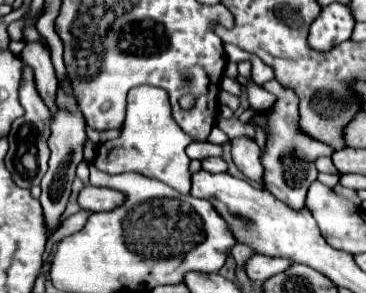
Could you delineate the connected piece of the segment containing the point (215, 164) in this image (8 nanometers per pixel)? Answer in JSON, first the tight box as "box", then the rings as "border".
{"box":[202,158,228,174],"border":[[[204,158],[202,160],[202,170],[208,170],[210,174],[218,174],[218,172],[226,172],[228,166],[222,158]]]}

